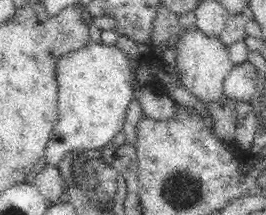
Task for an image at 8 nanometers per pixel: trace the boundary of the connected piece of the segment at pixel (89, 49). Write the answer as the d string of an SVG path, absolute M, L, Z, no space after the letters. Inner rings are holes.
M89 42L58 58L55 68L59 88L57 119L43 154L46 165L57 167L60 160L73 151L83 153L101 149L123 130L128 104L135 91L129 57L132 55L116 45Z

